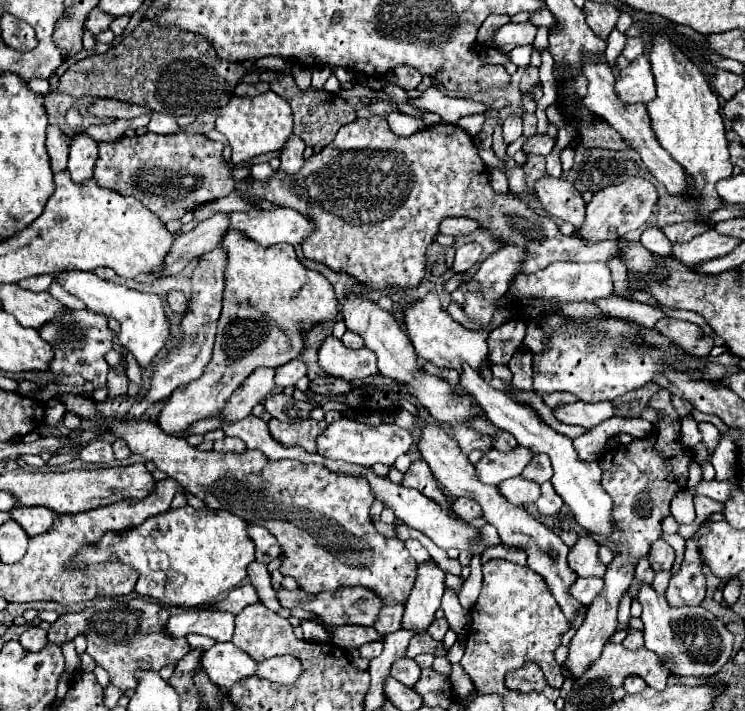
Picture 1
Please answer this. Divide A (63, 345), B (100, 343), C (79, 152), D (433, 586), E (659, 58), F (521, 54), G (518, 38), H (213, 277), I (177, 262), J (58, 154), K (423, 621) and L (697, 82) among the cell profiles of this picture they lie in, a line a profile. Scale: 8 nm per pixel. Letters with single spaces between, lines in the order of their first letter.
A B
C
D K
E L
F
G
H
I
J

